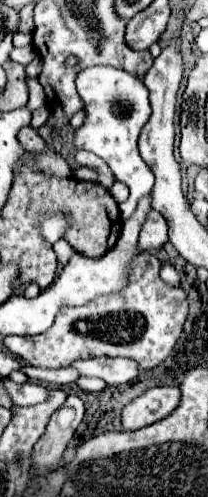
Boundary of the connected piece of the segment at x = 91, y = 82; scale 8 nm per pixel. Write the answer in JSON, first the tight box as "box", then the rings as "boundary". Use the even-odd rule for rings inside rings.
{"box":[74,65,154,221],"boundary":[[[106,65],[82,69],[76,77],[76,87],[86,105],[86,121],[74,131],[74,143],[80,143],[80,149],[84,151],[102,157],[112,169],[116,181],[122,181],[130,187],[130,197],[119,204],[120,216],[125,221],[134,213],[138,199],[148,195],[154,185],[154,173],[138,153],[140,131],[150,119],[148,89],[136,75]]]}

